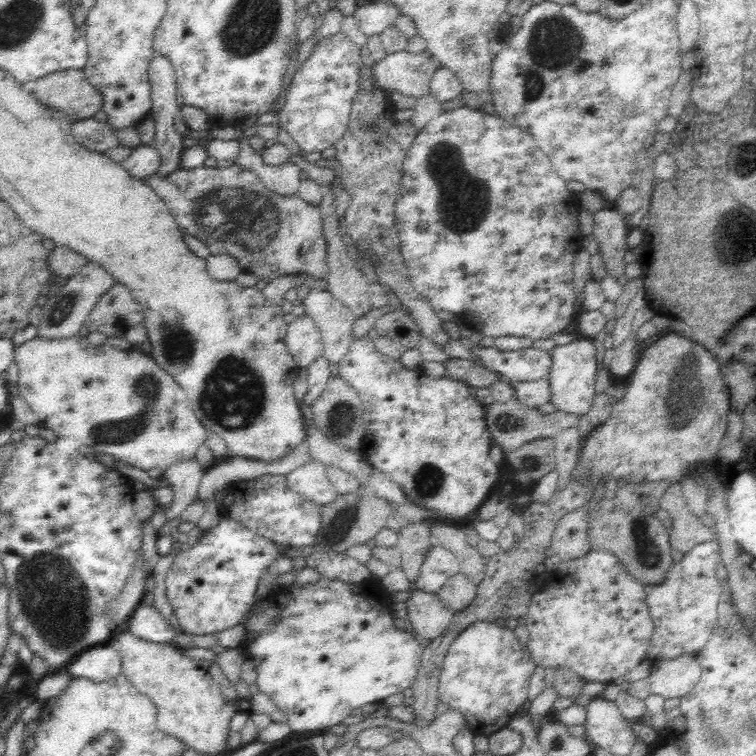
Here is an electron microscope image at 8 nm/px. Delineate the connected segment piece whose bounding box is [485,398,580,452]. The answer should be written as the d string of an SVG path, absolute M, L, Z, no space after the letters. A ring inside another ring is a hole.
M512 398L505 403L492 401L485 407L485 421L487 432L490 434L493 444L498 445L504 452L516 450L523 444L537 438L555 437L558 432L566 428L577 427L580 415L555 411L551 414L541 414L537 409L522 404L518 399Z

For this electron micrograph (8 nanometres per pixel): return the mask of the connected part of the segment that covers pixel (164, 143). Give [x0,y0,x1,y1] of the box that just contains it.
[149,54,185,176]

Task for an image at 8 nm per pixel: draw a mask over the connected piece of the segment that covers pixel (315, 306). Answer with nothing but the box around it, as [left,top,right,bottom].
[302,289,357,362]

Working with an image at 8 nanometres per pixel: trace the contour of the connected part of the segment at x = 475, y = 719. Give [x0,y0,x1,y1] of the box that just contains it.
[439,622,536,736]

